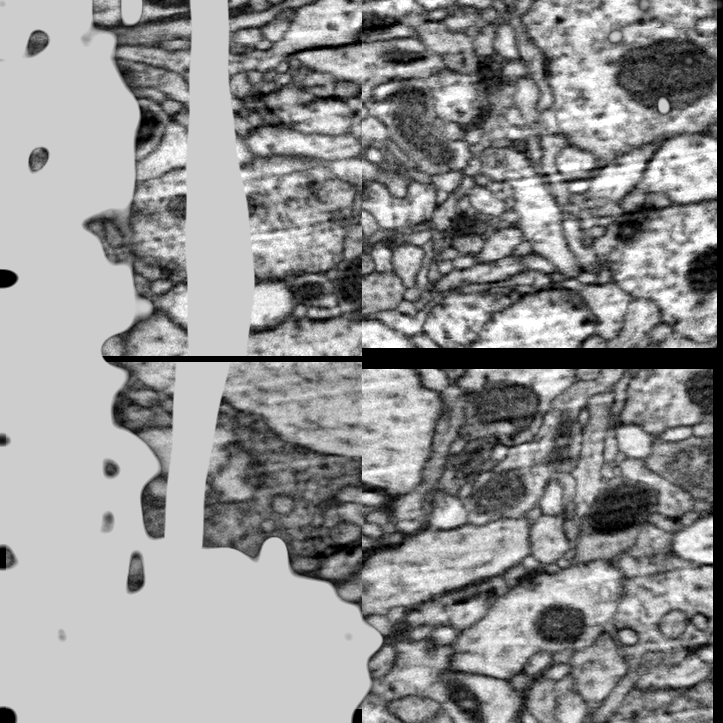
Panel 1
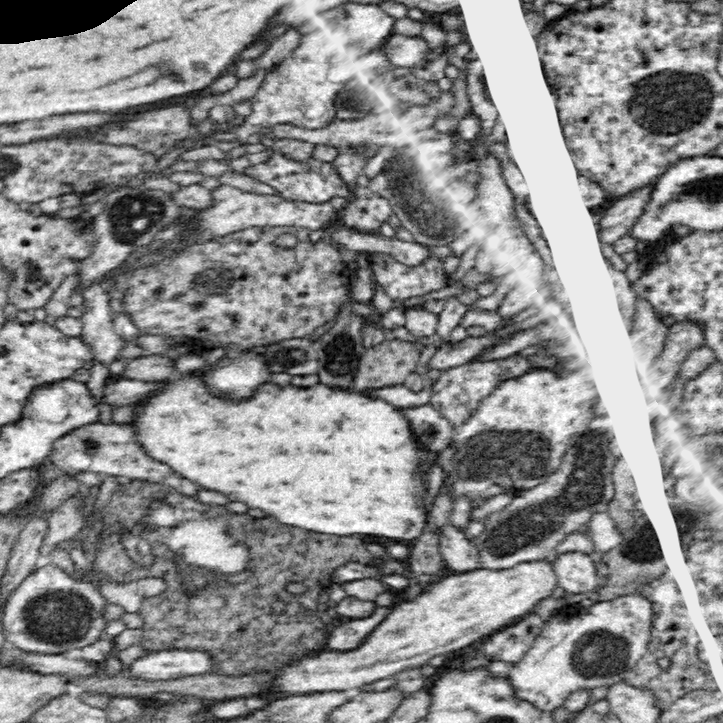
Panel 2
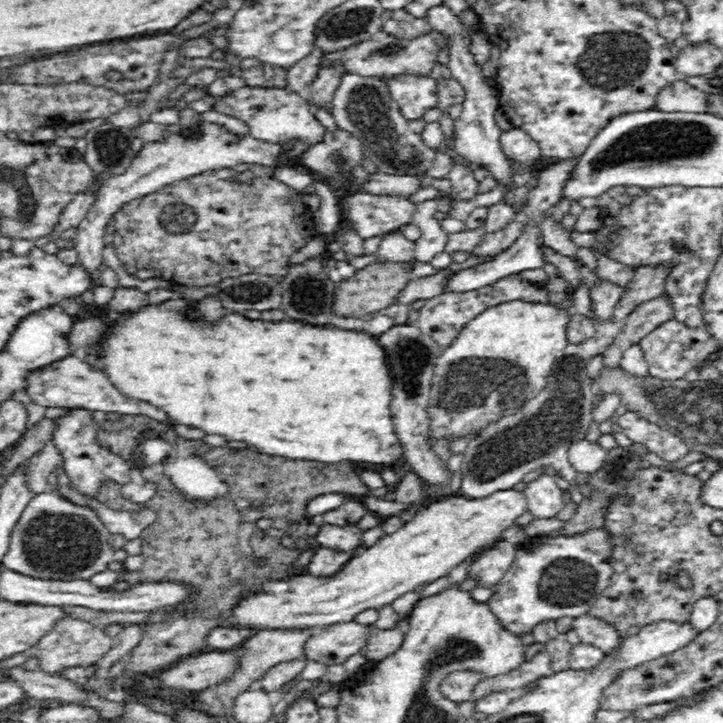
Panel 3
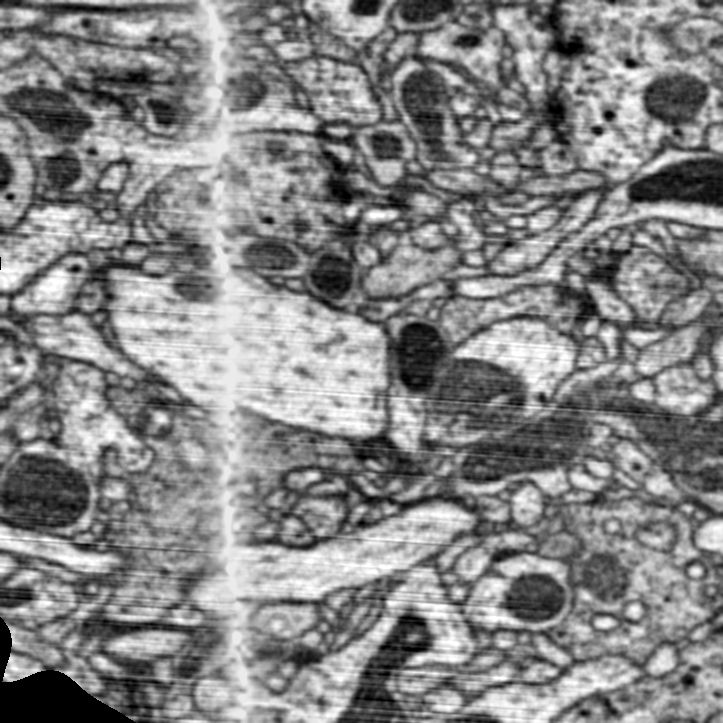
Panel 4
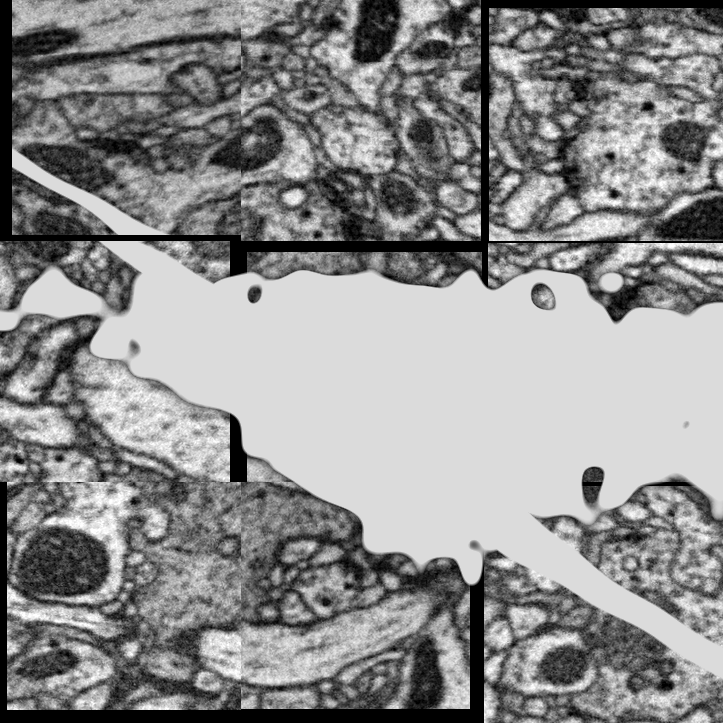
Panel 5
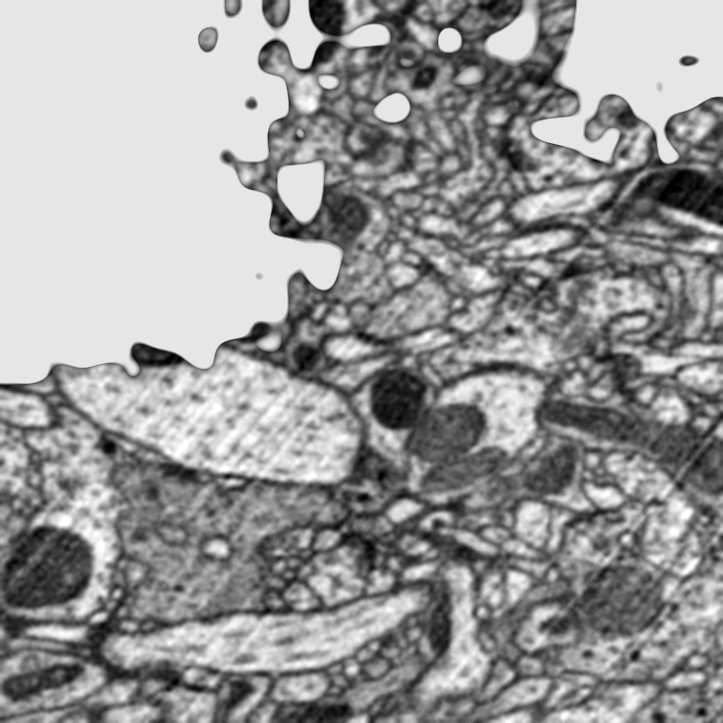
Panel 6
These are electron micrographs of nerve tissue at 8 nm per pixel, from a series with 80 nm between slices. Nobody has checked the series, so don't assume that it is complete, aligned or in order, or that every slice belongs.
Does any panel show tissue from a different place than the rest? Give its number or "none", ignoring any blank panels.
none

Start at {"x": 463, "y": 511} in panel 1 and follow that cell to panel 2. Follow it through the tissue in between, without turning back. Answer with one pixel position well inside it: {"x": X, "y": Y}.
{"x": 462, "y": 556}

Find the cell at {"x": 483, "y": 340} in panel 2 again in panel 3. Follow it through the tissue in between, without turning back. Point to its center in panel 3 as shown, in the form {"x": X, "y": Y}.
{"x": 420, "y": 288}

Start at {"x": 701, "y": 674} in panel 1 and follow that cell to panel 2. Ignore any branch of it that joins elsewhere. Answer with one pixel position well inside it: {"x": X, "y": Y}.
{"x": 698, "y": 706}

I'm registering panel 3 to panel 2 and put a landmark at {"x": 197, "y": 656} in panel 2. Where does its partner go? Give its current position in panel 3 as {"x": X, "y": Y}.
{"x": 198, "y": 584}

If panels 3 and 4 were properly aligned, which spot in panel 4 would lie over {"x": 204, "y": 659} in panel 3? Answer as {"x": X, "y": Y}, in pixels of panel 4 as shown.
{"x": 169, "y": 634}

